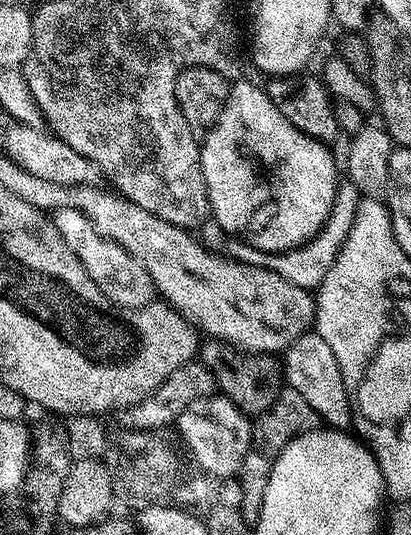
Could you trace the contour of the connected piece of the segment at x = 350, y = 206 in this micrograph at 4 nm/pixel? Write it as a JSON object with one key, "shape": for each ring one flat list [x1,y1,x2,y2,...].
{"shape":[[342,183,338,187,336,200,324,228,311,241,305,242,298,249,285,251,281,254,265,253,262,250,251,248,241,239,231,238,227,240,229,242,225,246,224,253,226,257,233,258,237,262,251,264,253,267,267,268,269,271,282,276,283,279,289,280,297,287,315,290,326,278,327,272,331,270,331,266,338,258,338,254,347,240,347,235,357,215,360,199,361,193,355,189,352,183]]}

